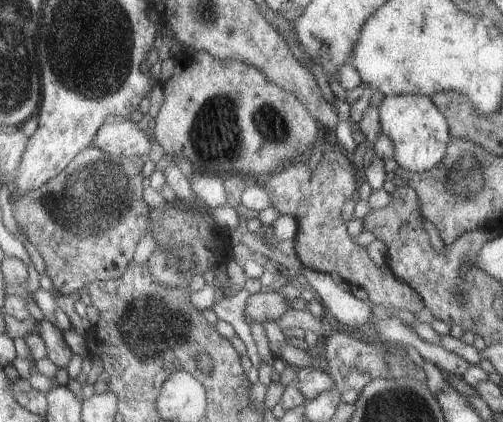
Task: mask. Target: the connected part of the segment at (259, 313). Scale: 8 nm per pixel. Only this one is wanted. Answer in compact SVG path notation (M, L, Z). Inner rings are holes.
M269 289L260 290L258 293L249 295L245 305L244 317L248 322L250 319L259 323L265 320L275 321L283 313L291 310L290 301Z

